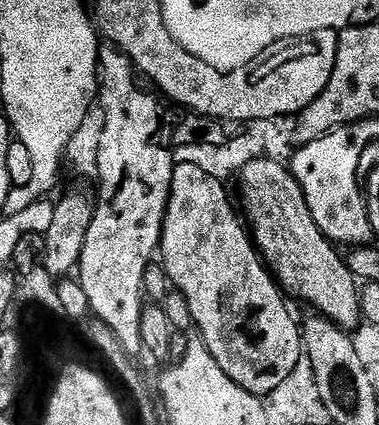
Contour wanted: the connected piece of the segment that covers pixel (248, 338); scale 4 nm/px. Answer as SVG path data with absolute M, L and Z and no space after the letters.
M181 161L173 168L169 204L161 230L159 259L169 274L170 284L187 299L187 309L191 309L199 337L205 342L211 357L219 361L219 369L223 369L231 381L251 394L264 397L279 389L279 385L291 377L295 365L299 365L303 358L303 331L299 323L293 320L292 313L285 308L286 296L265 266L224 185L207 168L197 163L200 162Z

